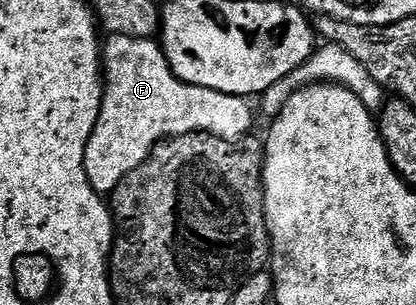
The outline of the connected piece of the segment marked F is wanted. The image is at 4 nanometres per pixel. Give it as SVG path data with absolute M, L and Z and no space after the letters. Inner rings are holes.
M112 34L102 43L103 103L85 148L85 172L98 194L110 196L164 138L179 134L212 134L230 142L248 137L255 118L246 97L222 94L183 82L173 72L155 38ZM108 41L108 42L107 42Z

